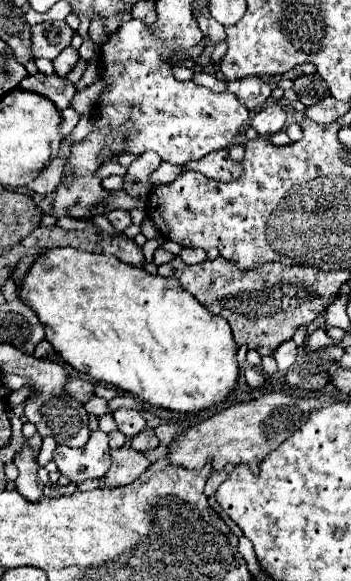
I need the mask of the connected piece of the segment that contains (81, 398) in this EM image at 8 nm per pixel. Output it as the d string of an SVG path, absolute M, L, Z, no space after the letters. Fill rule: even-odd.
M69 379L63 389L69 397L73 397L79 403L85 403L93 395L93 383L89 383L85 379Z

